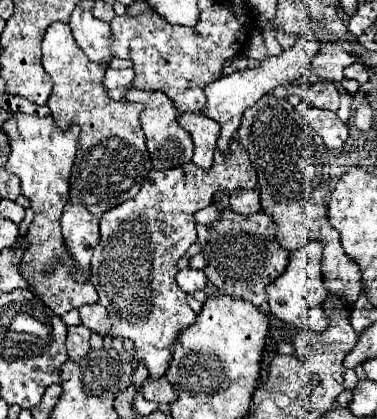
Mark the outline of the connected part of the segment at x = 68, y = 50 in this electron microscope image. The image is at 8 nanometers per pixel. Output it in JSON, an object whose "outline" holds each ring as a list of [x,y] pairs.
{"outline":[[[53,22],[43,38],[43,68],[53,78],[53,92],[47,106],[59,128],[77,122],[81,126],[81,138],[77,146],[75,166],[71,172],[69,200],[89,208],[95,216],[119,206],[133,198],[145,182],[151,166],[145,136],[139,124],[143,104],[129,104],[125,100],[115,102],[107,96],[103,76],[107,64],[91,62],[77,42],[73,40],[71,26],[65,22]]]}

